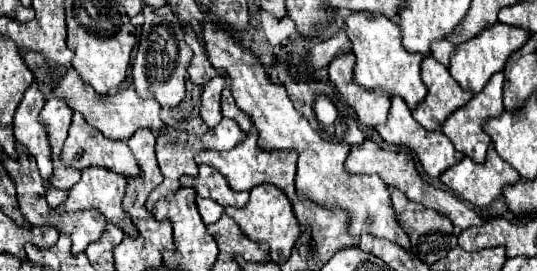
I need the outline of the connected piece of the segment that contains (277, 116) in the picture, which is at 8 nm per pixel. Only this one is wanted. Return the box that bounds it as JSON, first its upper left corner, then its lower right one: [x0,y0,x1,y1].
[192,18,410,252]

